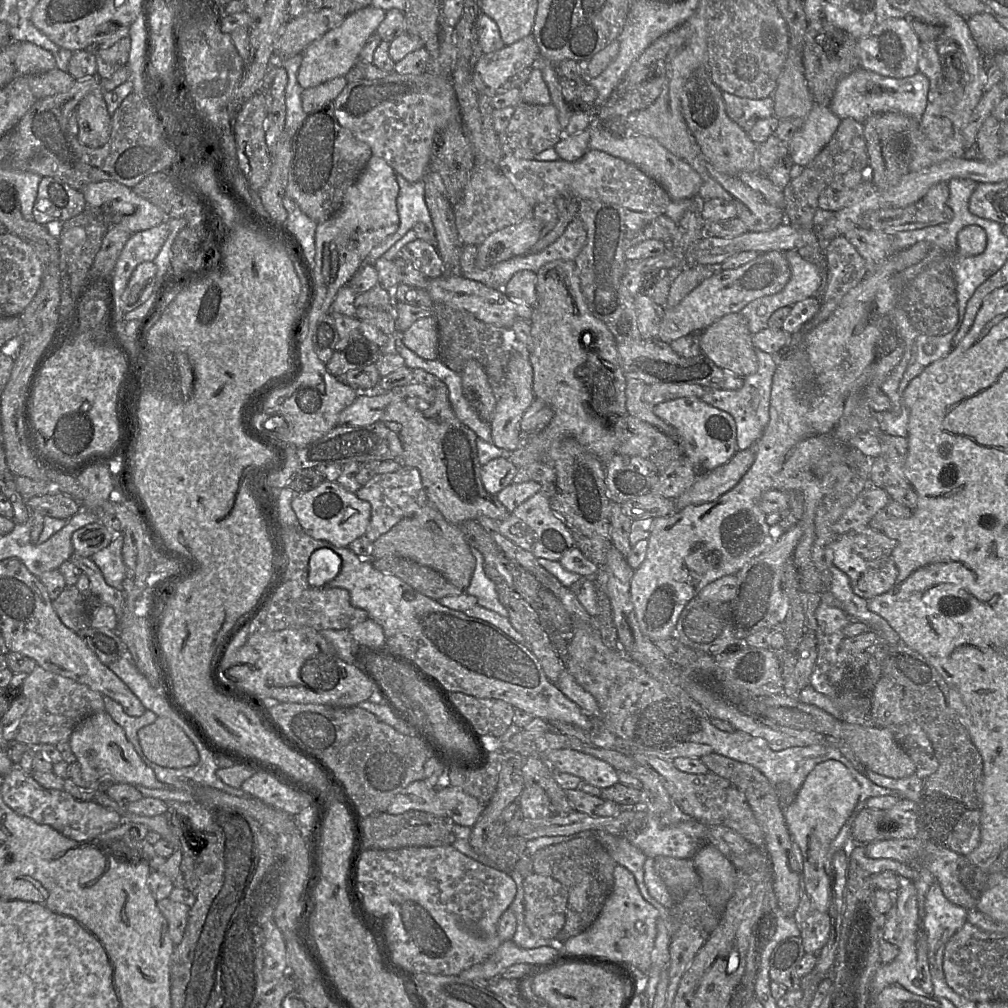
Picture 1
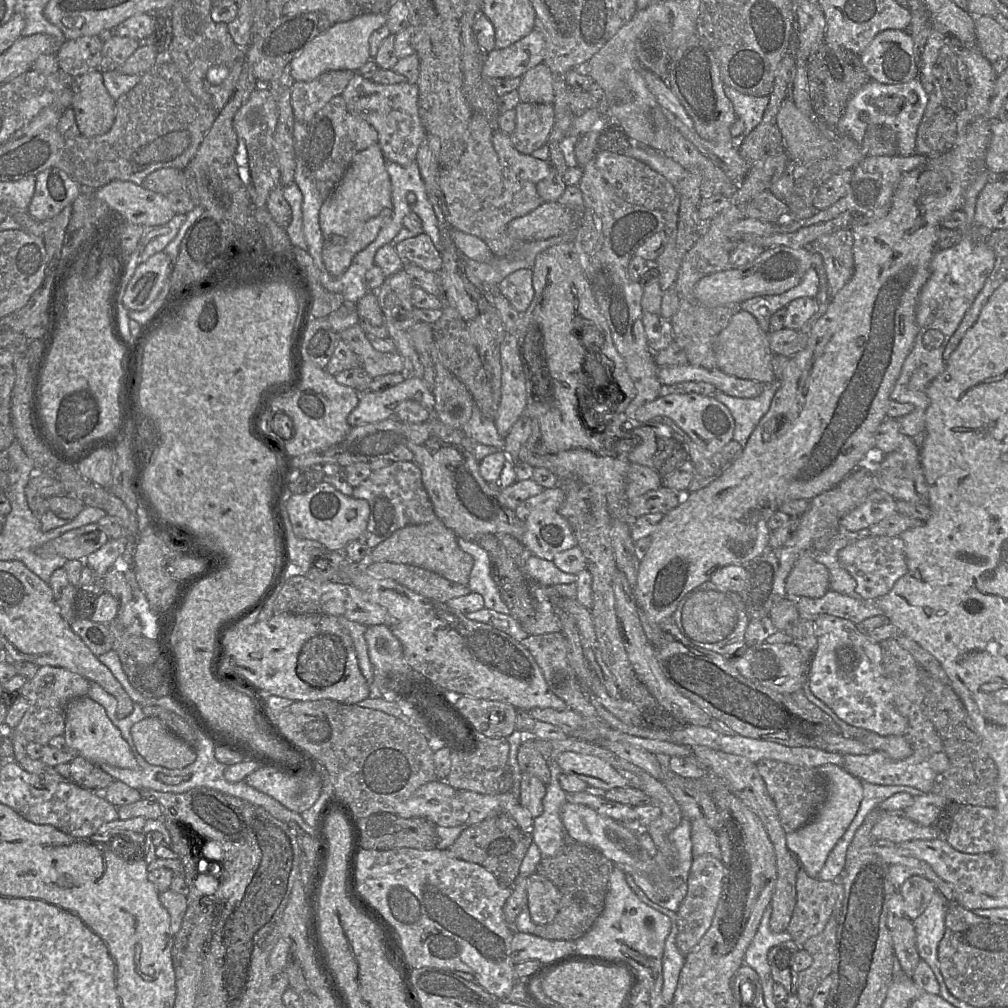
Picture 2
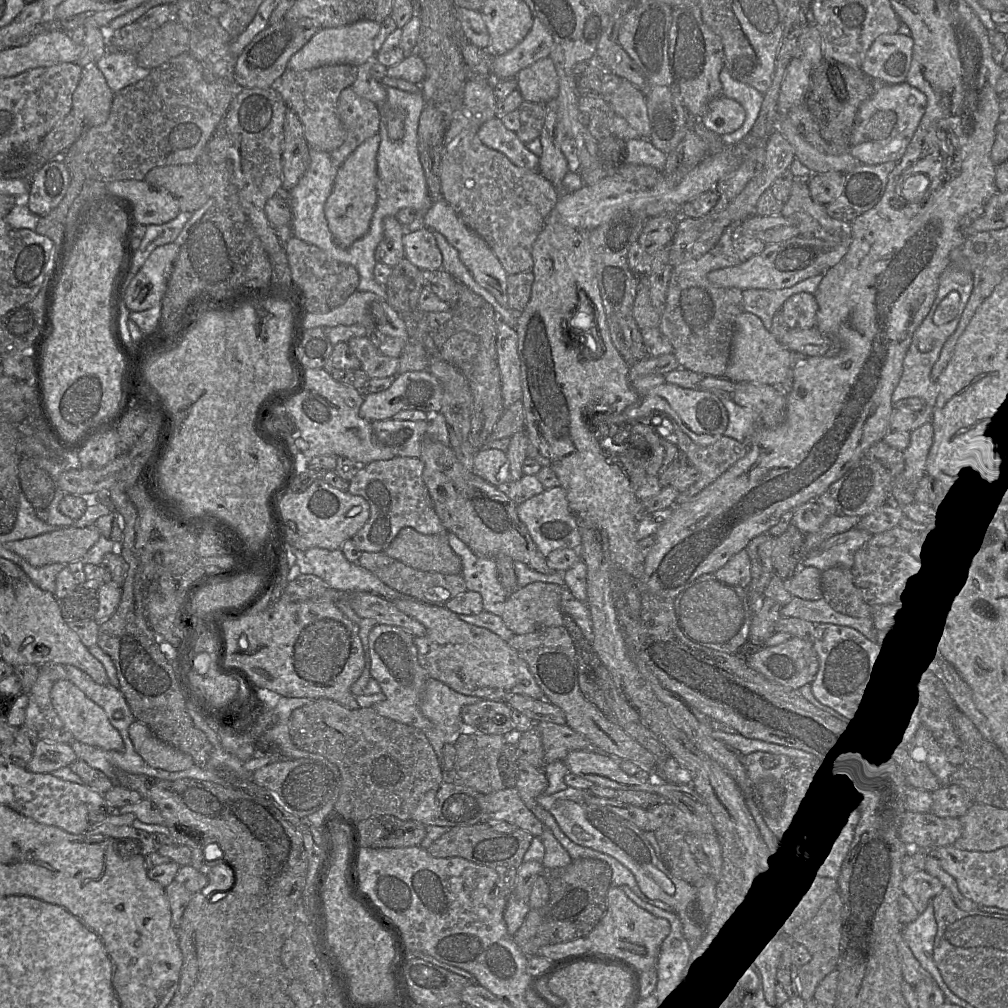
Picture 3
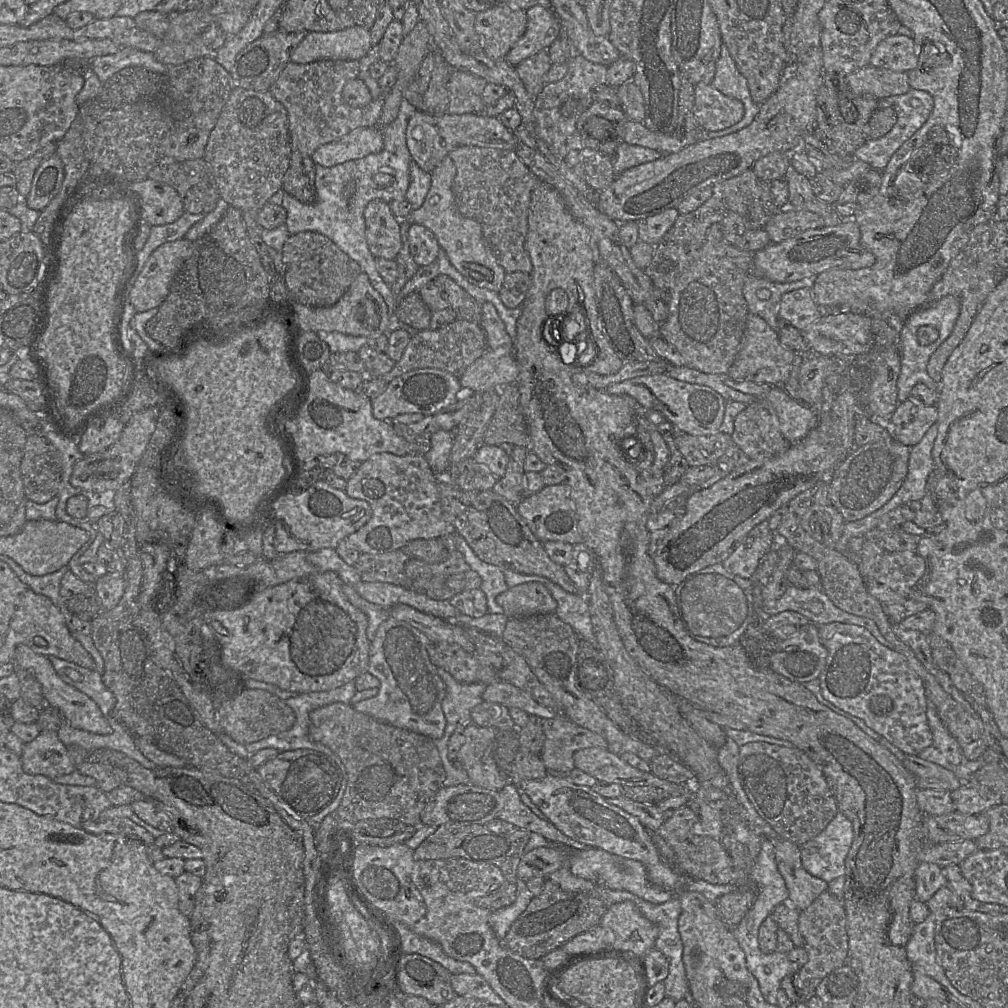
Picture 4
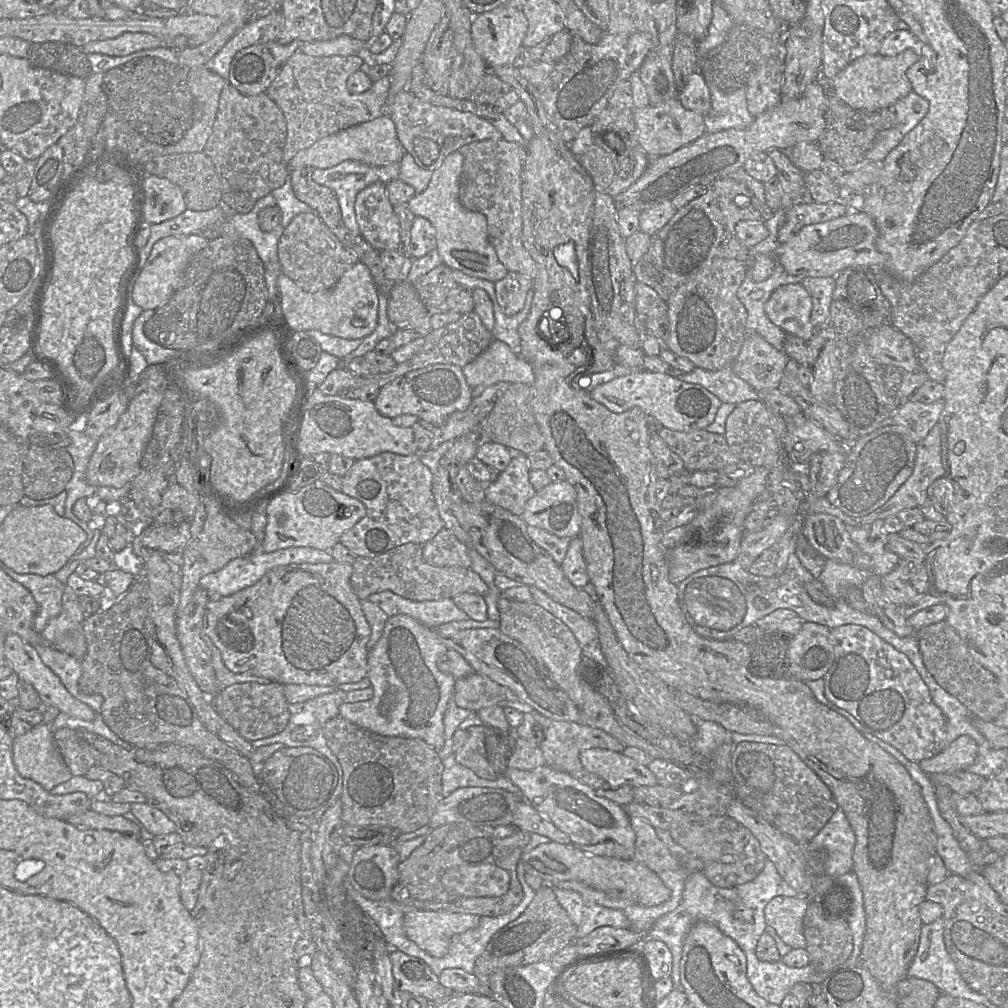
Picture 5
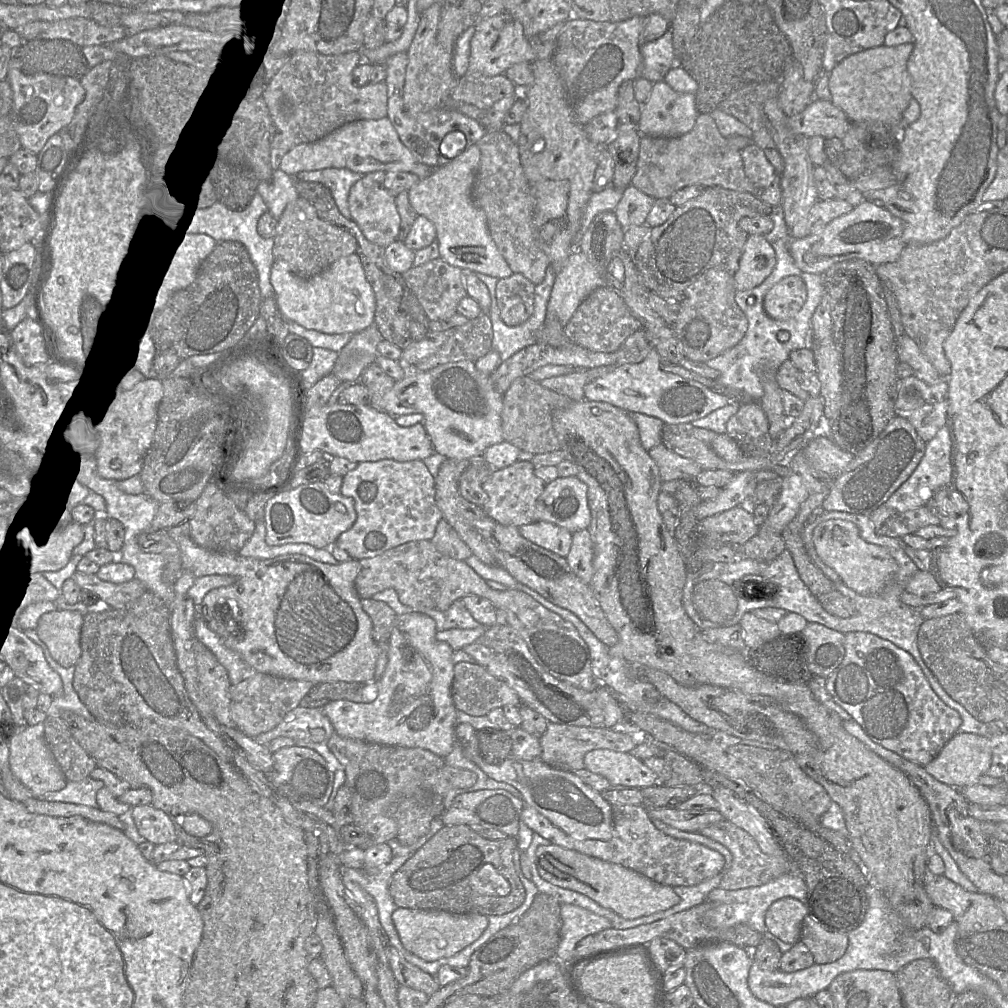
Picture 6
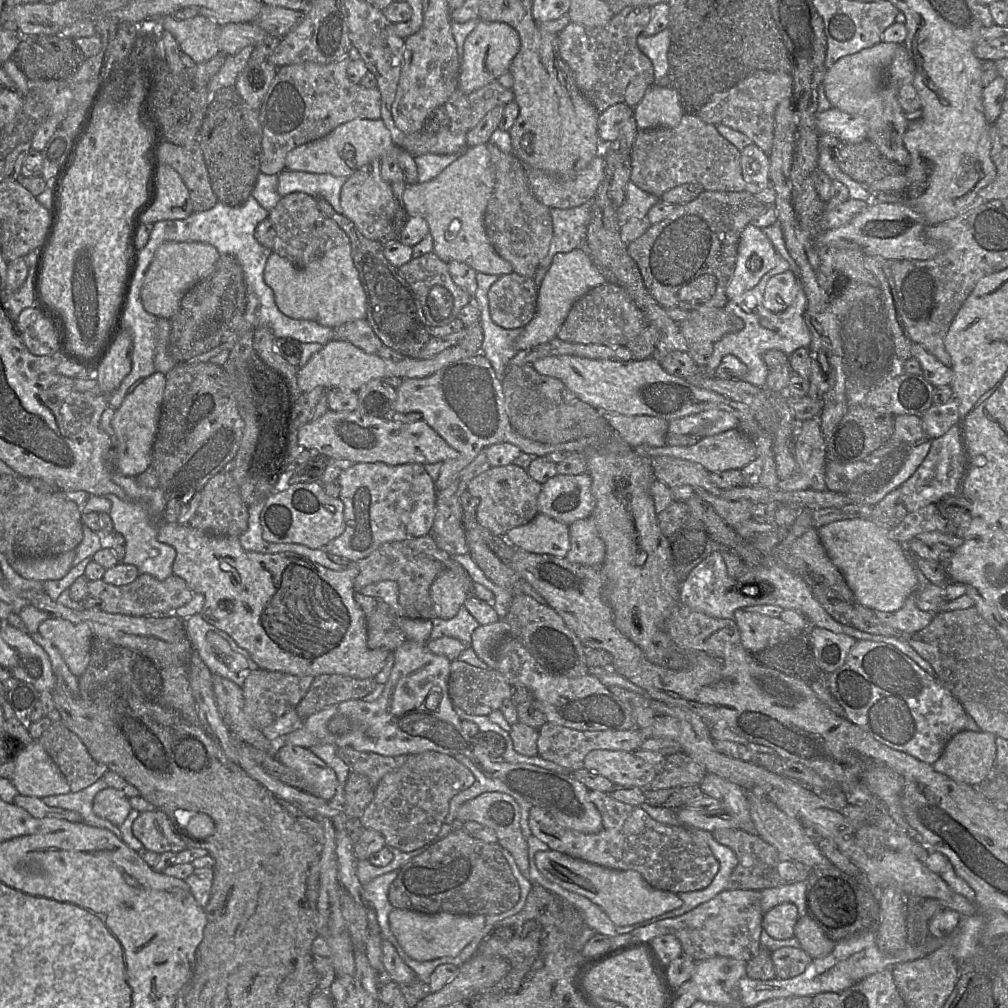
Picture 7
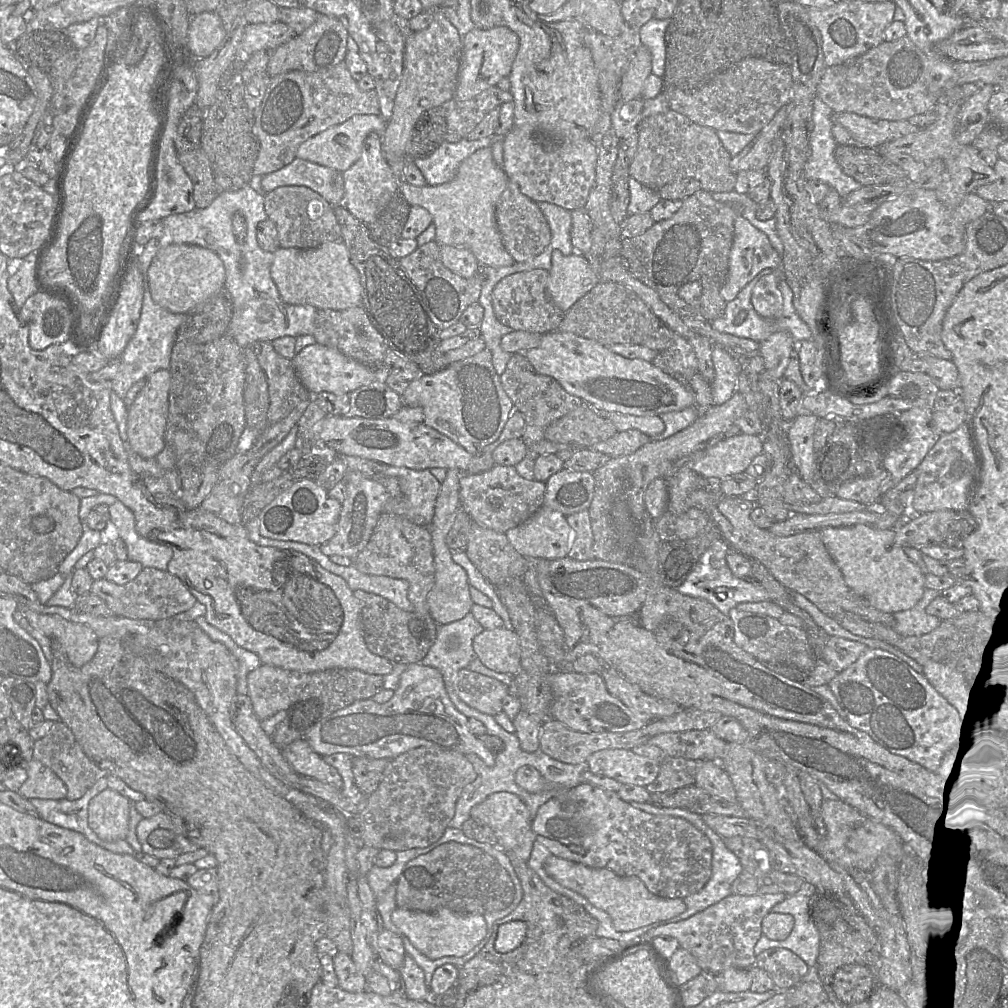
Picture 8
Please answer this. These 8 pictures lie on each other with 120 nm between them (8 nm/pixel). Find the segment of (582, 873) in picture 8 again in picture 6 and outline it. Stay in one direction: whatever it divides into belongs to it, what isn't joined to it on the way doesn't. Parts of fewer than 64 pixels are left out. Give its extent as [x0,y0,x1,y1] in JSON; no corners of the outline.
[534,845,680,920]

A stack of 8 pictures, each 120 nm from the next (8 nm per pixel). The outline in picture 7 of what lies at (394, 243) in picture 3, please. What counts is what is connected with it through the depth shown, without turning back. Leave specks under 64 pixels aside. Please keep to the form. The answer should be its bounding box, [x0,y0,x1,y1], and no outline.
[340,158,397,241]

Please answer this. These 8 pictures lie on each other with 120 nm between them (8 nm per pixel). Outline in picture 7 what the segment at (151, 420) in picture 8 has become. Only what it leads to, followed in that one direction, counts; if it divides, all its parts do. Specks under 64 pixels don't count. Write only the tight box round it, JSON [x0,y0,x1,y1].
[111,371,166,477]

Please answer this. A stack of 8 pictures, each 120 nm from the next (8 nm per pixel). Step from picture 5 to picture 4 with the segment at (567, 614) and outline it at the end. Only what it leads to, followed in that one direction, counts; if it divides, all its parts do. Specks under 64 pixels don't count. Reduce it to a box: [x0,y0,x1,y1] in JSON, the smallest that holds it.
[541,579,598,648]

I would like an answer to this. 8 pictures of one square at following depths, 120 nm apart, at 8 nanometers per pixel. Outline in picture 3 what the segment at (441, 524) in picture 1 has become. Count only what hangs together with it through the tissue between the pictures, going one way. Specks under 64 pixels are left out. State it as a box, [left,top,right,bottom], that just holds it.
[384,527,462,574]

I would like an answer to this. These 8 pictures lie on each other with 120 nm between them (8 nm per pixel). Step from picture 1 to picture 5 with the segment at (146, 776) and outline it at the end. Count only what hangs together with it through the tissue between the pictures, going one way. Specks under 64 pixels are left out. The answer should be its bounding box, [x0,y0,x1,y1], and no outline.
[5,634,95,721]

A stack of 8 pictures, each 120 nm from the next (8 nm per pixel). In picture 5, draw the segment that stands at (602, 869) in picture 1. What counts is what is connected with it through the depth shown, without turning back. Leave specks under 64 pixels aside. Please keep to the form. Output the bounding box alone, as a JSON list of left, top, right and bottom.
[473,886,576,996]

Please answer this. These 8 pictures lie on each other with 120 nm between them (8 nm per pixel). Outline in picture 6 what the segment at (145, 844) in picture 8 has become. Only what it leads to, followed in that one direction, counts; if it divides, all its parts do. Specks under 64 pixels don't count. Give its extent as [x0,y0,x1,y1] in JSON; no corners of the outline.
[131,805,178,845]

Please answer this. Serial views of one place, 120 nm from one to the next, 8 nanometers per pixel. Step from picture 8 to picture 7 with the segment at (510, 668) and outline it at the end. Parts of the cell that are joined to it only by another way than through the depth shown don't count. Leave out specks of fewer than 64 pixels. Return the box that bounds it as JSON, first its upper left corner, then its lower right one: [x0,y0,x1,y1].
[471,620,510,668]

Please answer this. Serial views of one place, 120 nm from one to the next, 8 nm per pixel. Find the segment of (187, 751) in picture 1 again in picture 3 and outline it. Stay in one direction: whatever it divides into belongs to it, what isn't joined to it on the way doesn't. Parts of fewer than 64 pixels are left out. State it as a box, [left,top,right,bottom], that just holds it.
[129,720,193,772]

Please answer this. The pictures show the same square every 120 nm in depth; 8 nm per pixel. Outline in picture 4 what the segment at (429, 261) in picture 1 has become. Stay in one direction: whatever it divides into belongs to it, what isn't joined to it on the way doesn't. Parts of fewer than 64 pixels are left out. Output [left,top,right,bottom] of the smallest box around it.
[408,224,439,266]

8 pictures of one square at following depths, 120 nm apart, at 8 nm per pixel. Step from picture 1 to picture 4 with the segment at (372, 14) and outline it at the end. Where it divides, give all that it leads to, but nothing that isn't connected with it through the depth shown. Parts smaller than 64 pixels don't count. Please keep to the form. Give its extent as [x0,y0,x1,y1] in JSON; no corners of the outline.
[290,26,371,64]

